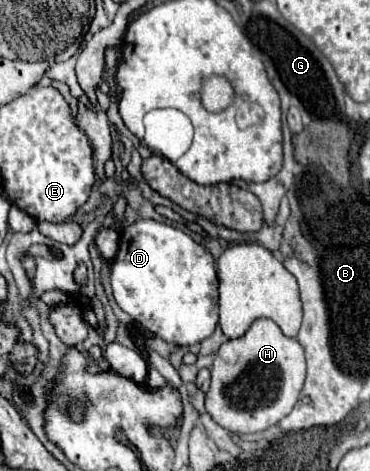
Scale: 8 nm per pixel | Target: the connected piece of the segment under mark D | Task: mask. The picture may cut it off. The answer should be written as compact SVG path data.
M136 220L134 224L126 226L120 234L120 248L118 248L118 254L112 262L112 270L110 270L110 284L112 284L112 292L114 292L114 300L116 304L128 314L132 316L134 322L138 322L144 330L152 332L154 336L170 342L170 344L178 344L178 346L192 346L192 344L198 344L202 342L204 338L212 336L216 324L218 324L218 290L214 288L218 284L218 272L216 272L216 262L214 262L214 256L208 252L208 248L200 246L198 242L194 242L186 232L174 228L174 226L168 226L164 222L156 222L156 220Z

